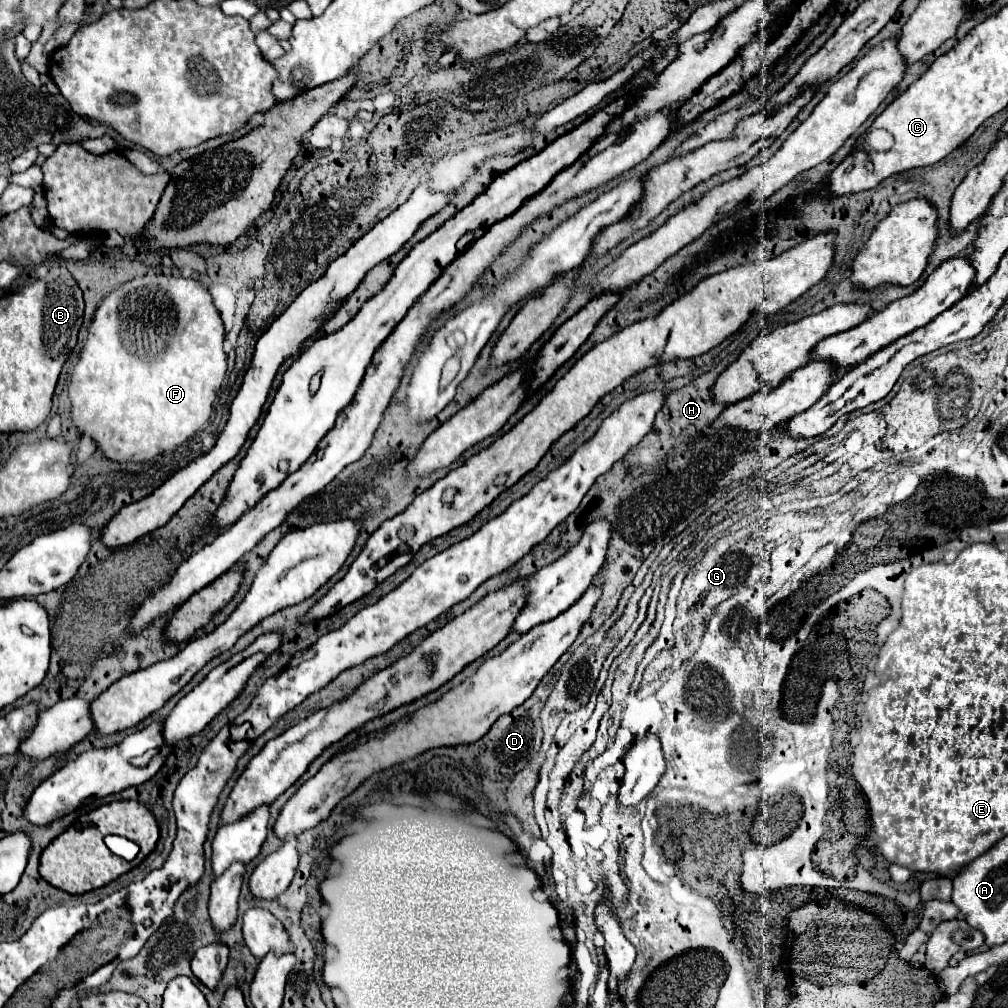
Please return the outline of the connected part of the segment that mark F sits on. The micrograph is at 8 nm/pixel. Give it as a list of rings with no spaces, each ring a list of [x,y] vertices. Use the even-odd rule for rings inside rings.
[[[150,272],[144,278],[134,278],[122,286],[118,286],[114,292],[110,292],[102,300],[102,304],[96,312],[96,318],[90,326],[90,334],[88,334],[88,340],[84,344],[82,356],[80,356],[78,364],[74,366],[74,372],[70,378],[70,388],[68,388],[68,398],[72,402],[72,424],[76,426],[76,430],[82,436],[90,436],[92,440],[96,436],[94,442],[100,448],[100,452],[104,454],[104,458],[114,460],[114,462],[148,462],[166,450],[174,450],[176,446],[186,442],[194,432],[198,432],[210,420],[212,402],[216,400],[216,396],[222,388],[224,376],[226,376],[226,354],[224,354],[222,342],[224,342],[222,318],[220,318],[218,310],[214,308],[214,302],[212,302],[208,288],[202,286],[198,280]]]

